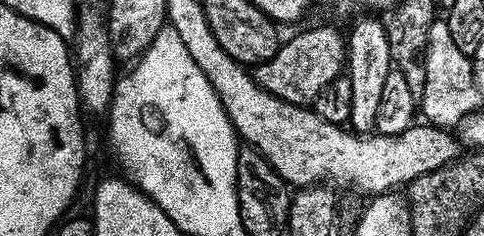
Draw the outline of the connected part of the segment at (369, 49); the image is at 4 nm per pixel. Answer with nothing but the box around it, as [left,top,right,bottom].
[344,16,392,134]

